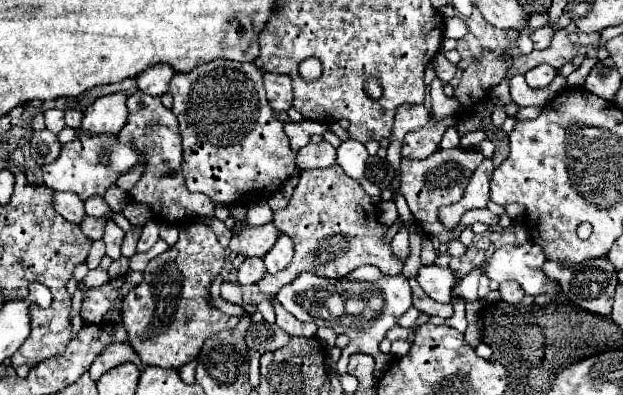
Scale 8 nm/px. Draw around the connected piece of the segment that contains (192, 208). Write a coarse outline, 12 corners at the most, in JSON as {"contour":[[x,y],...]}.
{"contour":[[128,96],[118,142],[146,170],[130,190],[170,226],[214,218],[182,176],[176,116],[160,98]]}

